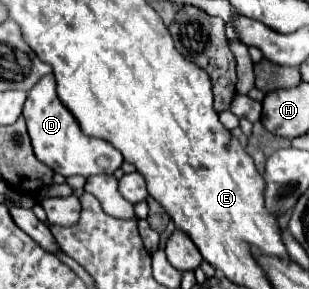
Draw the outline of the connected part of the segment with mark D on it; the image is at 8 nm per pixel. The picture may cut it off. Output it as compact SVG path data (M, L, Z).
M46 74L28 92L28 98L24 102L24 120L28 126L28 134L30 134L36 158L46 166L50 166L56 174L62 174L62 176L80 174L86 178L94 174L114 174L124 162L124 156L110 142L82 134L78 120L60 102L56 94L54 74Z

